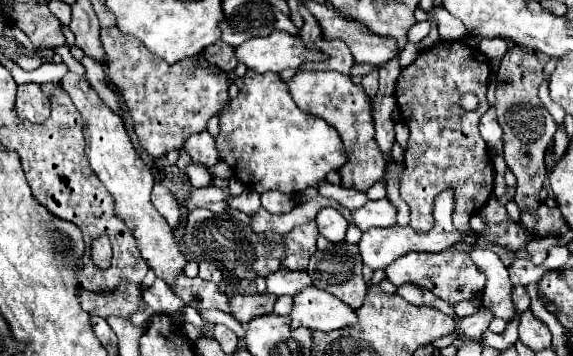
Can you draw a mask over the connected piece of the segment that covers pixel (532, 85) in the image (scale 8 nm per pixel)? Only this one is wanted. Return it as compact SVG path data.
M509 49L505 53L497 73L495 109L499 125L503 127L503 149L505 149L503 155L507 167L517 177L515 203L519 209L537 209L541 205L539 191L547 175L543 155L557 131L555 119L549 115L549 111L545 109L545 105L537 95L541 81L543 81L543 65L535 53L527 53L525 49Z

